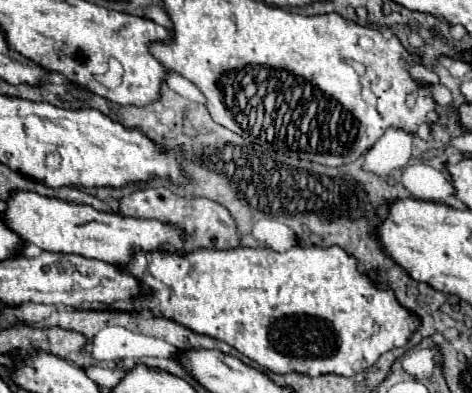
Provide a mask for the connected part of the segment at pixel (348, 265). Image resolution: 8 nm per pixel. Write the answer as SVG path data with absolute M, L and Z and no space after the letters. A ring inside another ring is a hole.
M294 246L288 252L274 252L270 248L238 248L238 250L196 250L192 254L184 254L184 256L176 256L176 254L162 254L162 252L138 252L134 254L132 262L126 266L126 270L130 270L130 274L134 274L142 286L146 286L146 298L138 298L138 302L134 302L136 308L142 310L150 310L154 314L160 314L164 318L170 318L198 334L206 334L210 338L222 340L230 346L234 346L238 352L246 354L250 360L258 362L260 366L268 368L270 372L276 374L288 374L288 372L300 372L306 376L320 376L320 374L340 374L340 376L356 376L358 372L364 372L366 368L370 368L384 352L390 352L394 348L404 346L410 336L416 332L416 328L420 326L420 318L410 312L408 308L400 306L394 292L388 290L380 290L372 284L372 280L360 272L358 262L352 254L348 254L346 250L342 250L340 246L330 246L330 248L318 248L318 246Z

